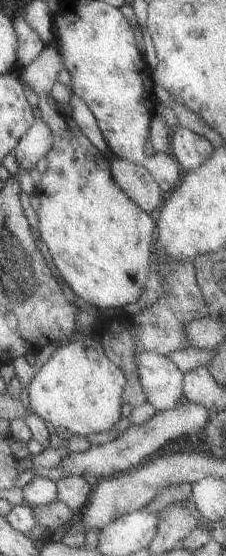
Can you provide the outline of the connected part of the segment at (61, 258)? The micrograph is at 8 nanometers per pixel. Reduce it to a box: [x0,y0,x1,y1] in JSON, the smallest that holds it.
[33,94,155,308]

